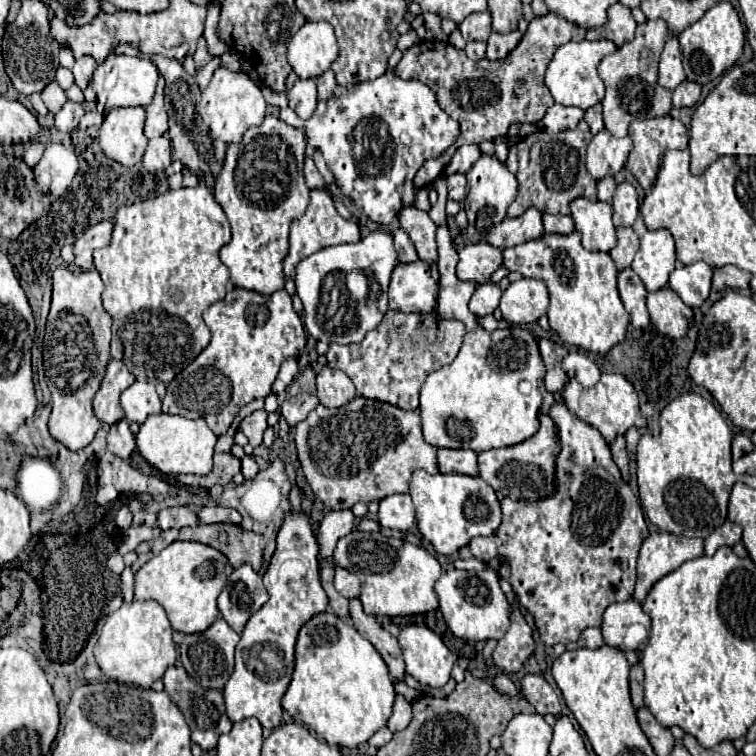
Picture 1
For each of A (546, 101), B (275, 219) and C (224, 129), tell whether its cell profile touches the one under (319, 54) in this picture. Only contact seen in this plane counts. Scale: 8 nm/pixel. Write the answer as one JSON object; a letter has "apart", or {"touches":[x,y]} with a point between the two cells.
{"A":"apart","B":"apart","C":"apart"}

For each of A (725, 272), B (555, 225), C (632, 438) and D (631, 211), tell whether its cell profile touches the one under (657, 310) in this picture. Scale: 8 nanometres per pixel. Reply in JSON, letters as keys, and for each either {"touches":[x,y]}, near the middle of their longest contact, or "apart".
{"A":"apart","B":"apart","C":"apart","D":"apart"}

